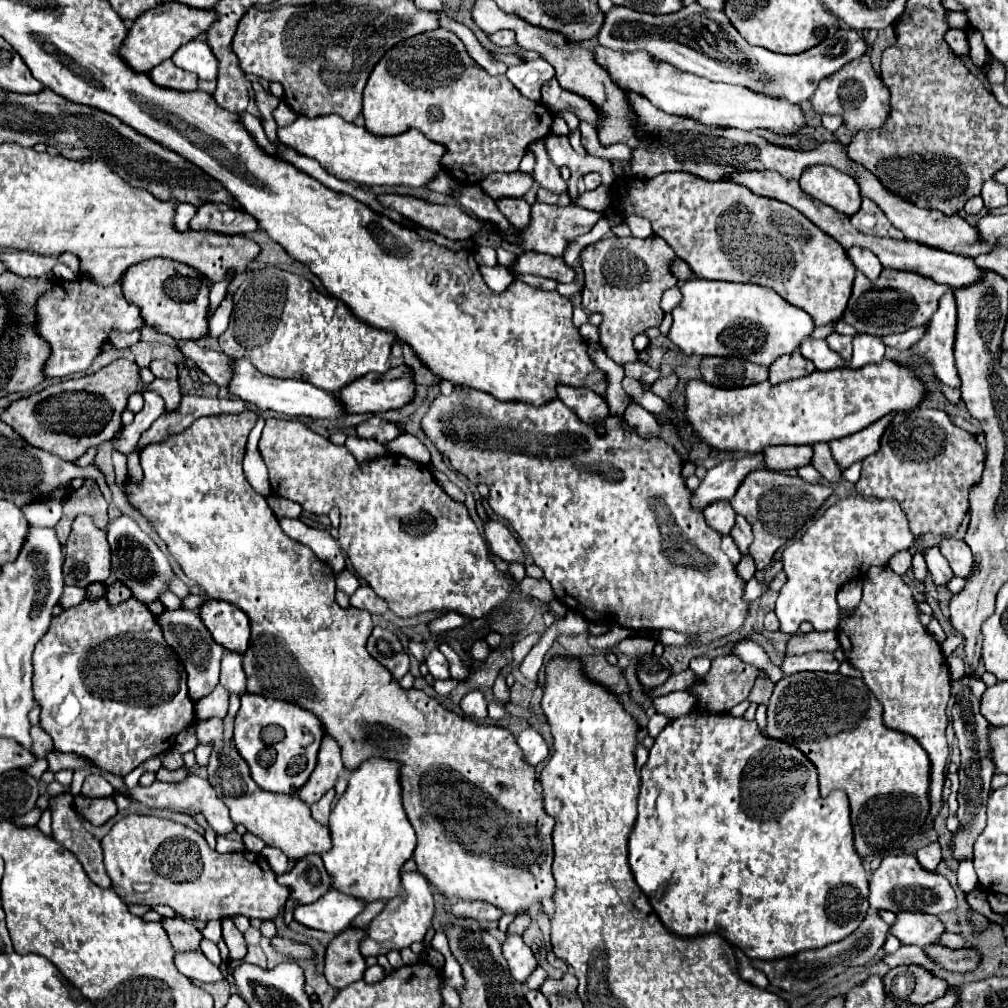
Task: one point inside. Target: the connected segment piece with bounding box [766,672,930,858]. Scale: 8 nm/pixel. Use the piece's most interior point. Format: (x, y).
(836, 722)

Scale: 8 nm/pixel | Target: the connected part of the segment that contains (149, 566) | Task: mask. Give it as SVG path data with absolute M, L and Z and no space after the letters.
M122 514L120 518L110 520L106 526L106 534L108 534L108 544L112 548L112 570L116 572L118 580L134 592L138 600L152 602L158 598L160 592L168 590L168 584L174 578L168 558L160 552L154 540L140 530L140 526L130 516Z

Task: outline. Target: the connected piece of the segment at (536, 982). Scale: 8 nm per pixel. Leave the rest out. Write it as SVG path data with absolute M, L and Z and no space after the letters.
M538 966L528 978L526 978L526 986L528 986L528 990L538 990L540 988L540 984L542 984L542 980L546 980L546 972Z

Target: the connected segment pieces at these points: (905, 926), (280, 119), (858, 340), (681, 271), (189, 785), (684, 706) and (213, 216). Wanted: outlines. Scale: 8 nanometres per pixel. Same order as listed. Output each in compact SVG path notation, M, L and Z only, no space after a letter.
M900 912L896 914L896 922L890 926L890 934L902 944L914 944L922 948L936 942L942 932L944 924L936 916L920 912Z
M280 102L280 106L278 106L276 112L274 112L274 118L276 118L276 124L278 124L278 126L292 124L292 120L296 120L296 112L292 112L286 102Z
M856 334L852 340L854 354L850 360L850 368L862 368L864 364L874 364L884 358L884 342L870 334Z
M676 258L676 260L672 260L674 264L672 264L672 272L676 274L676 278L680 280L680 282L686 282L690 276L692 276L692 270L690 270L690 266L684 262L684 260L680 260L680 258Z
M190 774L190 776L188 776L184 782L180 782L180 784L162 784L162 782L156 780L156 782L154 782L152 786L148 786L148 788L136 786L136 788L126 790L126 792L122 792L122 794L124 794L124 796L130 794L130 798L134 798L134 800L138 800L138 802L150 806L150 808L166 808L166 806L172 806L172 808L182 808L182 810L188 810L188 812L202 812L202 814L206 816L208 824L216 830L216 834L222 834L222 836L230 834L230 832L234 830L234 826L236 826L236 824L230 820L230 816L228 816L228 808L224 808L222 800L216 796L216 792L212 792L212 786L208 786L208 780L204 780L204 778L196 776L196 774Z
M672 692L652 700L652 708L666 718L680 718L696 708L696 698L690 692Z
M204 204L190 220L190 228L216 234L248 234L258 230L258 220L228 204Z

